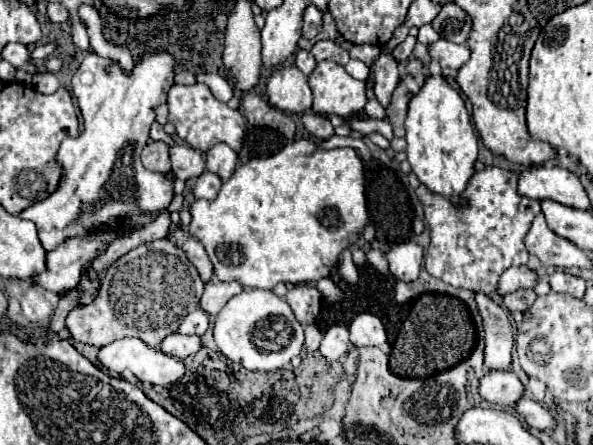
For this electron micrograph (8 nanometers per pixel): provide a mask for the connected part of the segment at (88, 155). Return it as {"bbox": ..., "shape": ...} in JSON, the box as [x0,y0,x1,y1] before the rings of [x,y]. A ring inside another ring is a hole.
{"bbox":[18,50,176,252],"shape":[[[166,50],[140,54],[130,74],[124,74],[116,60],[102,58],[96,52],[86,54],[72,78],[84,130],[76,138],[64,140],[58,150],[58,160],[64,166],[62,182],[44,202],[18,214],[36,224],[46,252],[76,234],[76,230],[100,226],[108,218],[136,218],[136,224],[142,228],[170,204],[172,184],[166,176],[146,170],[140,154],[150,138],[156,108],[166,102],[166,94],[174,84],[174,68],[176,58]]]}

